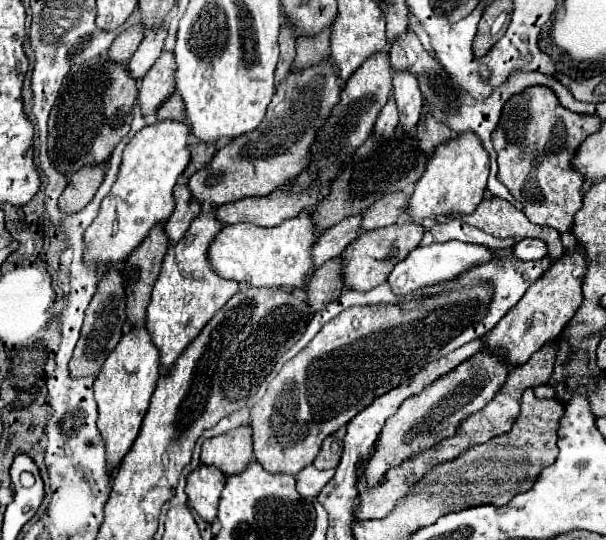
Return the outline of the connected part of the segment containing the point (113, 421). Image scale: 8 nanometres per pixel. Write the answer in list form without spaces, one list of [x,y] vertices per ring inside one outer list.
[[[132,328],[122,336],[114,352],[110,352],[94,382],[94,398],[98,402],[98,430],[106,446],[106,466],[110,474],[128,454],[140,432],[140,424],[148,410],[148,402],[156,388],[158,376],[158,350],[154,348],[150,334],[146,332],[146,328]]]

